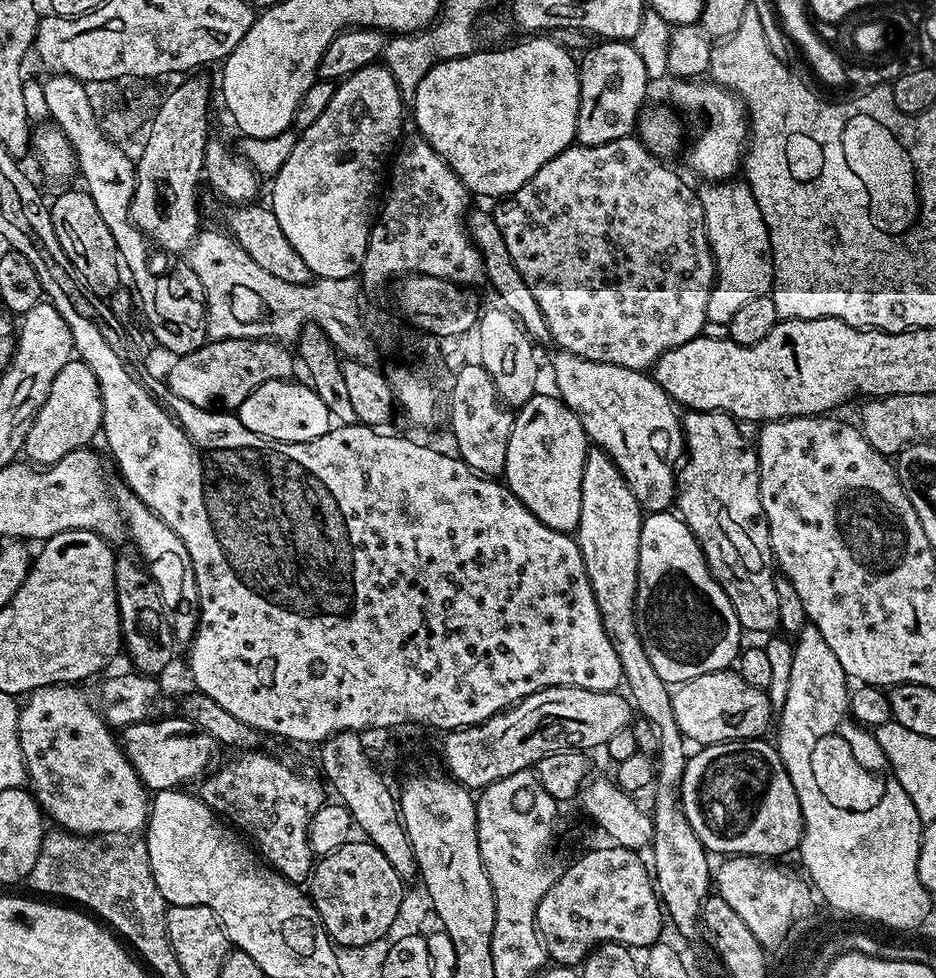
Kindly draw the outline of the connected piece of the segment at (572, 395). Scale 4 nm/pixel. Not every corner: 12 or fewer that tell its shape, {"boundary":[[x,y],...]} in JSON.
{"boundary":[[555,354],[555,395],[645,513],[686,452],[647,371]]}

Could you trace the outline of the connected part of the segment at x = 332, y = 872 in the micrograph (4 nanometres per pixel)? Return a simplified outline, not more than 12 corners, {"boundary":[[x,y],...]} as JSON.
{"boundary":[[349,842],[315,861],[333,945],[387,937],[406,891],[386,854]]}

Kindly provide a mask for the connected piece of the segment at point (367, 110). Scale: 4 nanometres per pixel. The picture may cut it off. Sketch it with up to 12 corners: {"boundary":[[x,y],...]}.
{"boundary":[[382,64],[333,87],[270,207],[322,280],[356,276],[406,100]]}

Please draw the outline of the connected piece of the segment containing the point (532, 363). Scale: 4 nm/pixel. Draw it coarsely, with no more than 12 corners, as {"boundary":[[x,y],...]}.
{"boundary":[[502,306],[480,313],[478,363],[508,406],[537,395],[534,341]]}

